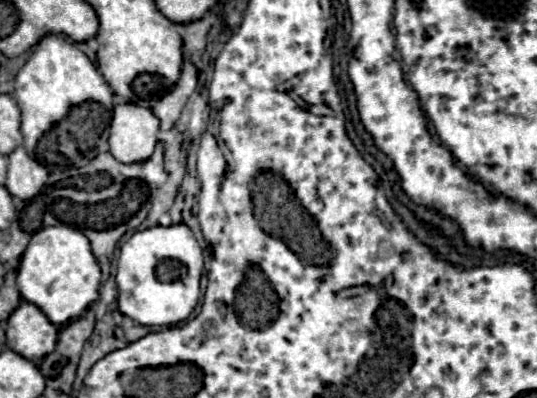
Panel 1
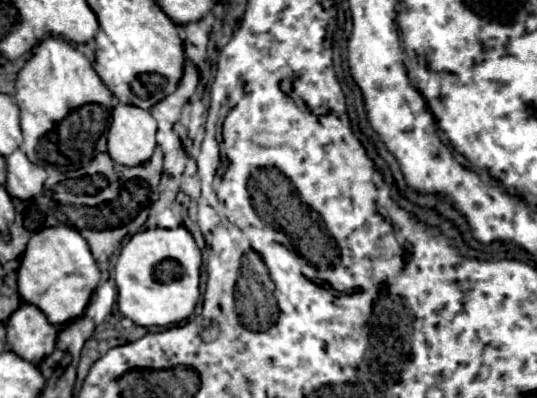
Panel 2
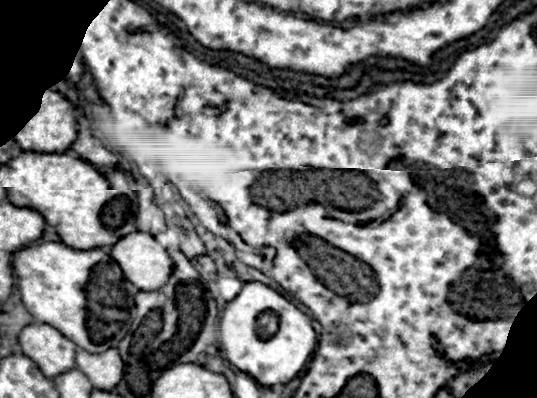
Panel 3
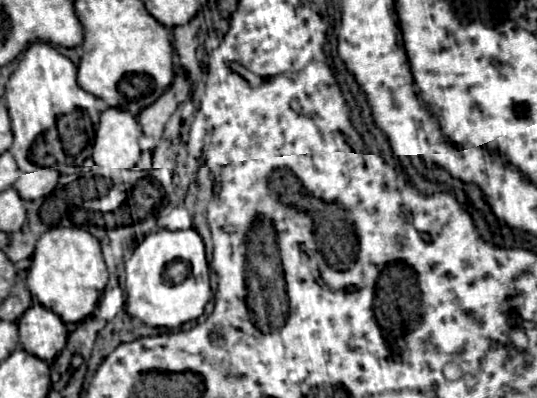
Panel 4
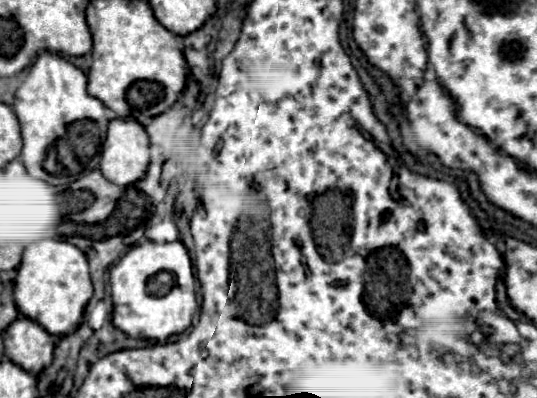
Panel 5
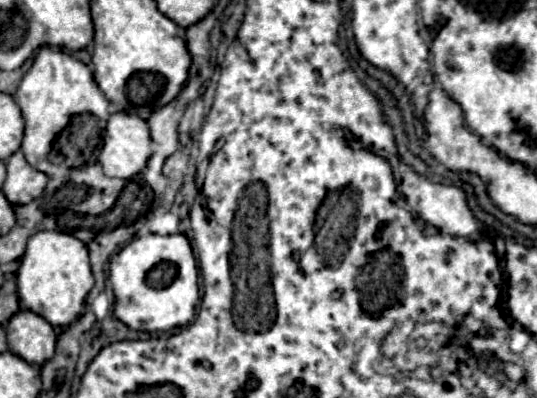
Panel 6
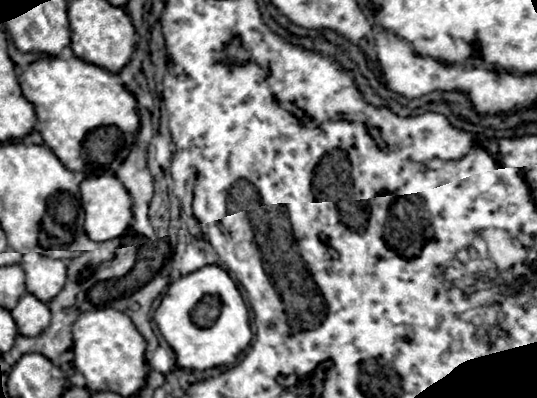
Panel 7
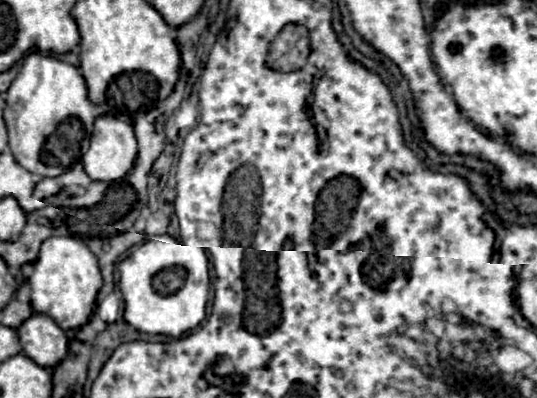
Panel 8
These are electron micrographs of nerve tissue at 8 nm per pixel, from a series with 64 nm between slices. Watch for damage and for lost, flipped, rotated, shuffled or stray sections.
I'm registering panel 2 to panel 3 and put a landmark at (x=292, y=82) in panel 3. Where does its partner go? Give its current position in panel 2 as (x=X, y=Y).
(x=380, y=147)

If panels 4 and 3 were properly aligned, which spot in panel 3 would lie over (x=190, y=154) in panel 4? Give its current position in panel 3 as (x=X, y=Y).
(x=201, y=217)

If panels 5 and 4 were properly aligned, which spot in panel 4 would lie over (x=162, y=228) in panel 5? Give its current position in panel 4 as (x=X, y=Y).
(x=176, y=217)

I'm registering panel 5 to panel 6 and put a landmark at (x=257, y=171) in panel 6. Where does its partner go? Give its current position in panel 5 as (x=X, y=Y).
(x=259, y=162)

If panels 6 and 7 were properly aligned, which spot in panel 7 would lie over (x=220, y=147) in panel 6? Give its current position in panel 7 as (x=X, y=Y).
(x=194, y=170)

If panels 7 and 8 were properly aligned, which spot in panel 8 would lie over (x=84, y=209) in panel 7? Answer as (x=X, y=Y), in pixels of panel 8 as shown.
(x=91, y=140)

